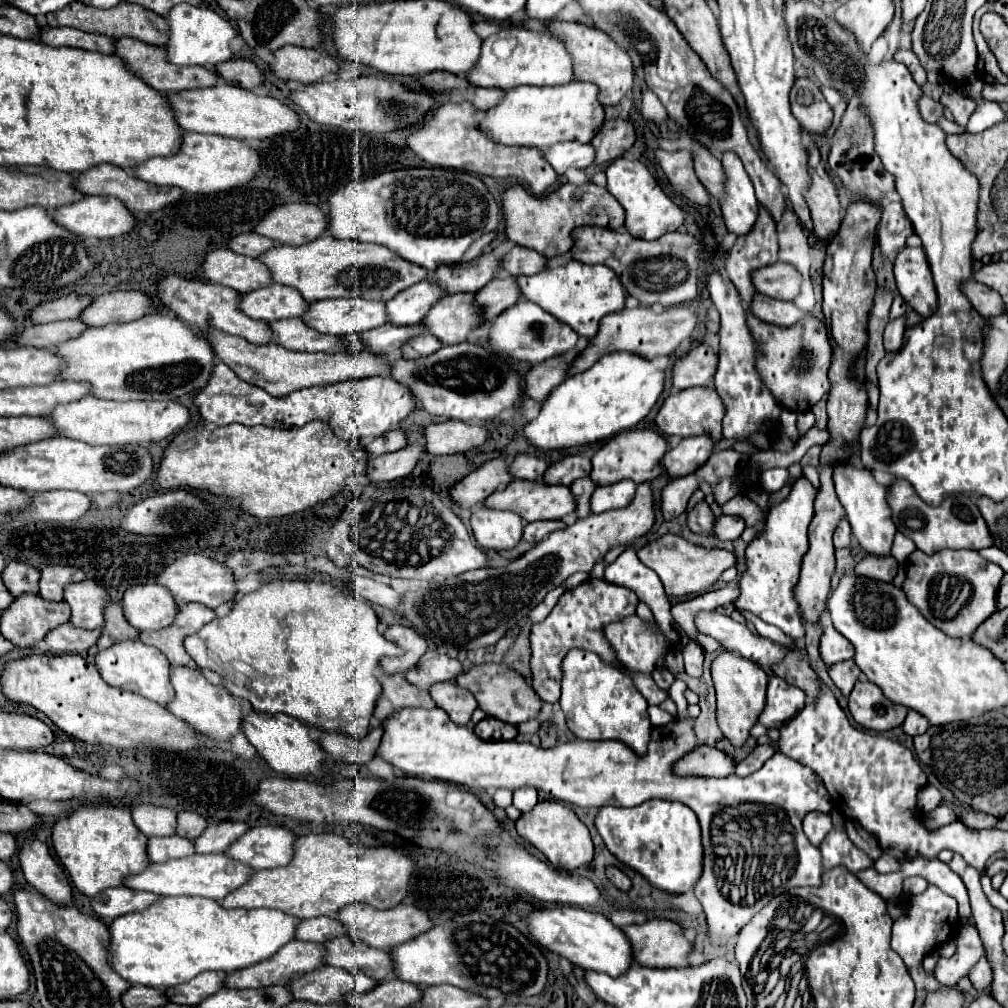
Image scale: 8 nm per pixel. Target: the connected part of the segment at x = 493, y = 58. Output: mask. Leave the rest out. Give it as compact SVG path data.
M510 25L500 33L484 39L480 63L466 77L472 85L478 87L496 87L496 89L512 89L520 85L554 87L574 81L574 67L572 67L572 55L566 51L564 43L556 35L548 31Z

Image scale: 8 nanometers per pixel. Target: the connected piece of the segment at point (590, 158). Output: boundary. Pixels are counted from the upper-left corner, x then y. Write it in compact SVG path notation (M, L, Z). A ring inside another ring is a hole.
M566 141L566 143L552 145L550 149L546 149L544 157L556 169L558 175L564 175L564 171L570 167L576 167L576 169L590 167L594 163L596 149L590 143L582 145L576 141Z

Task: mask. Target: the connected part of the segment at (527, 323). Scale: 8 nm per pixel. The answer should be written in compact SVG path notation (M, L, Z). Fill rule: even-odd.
M520 299L516 305L500 313L490 325L490 343L498 353L508 355L516 361L530 361L532 365L538 365L550 357L570 351L576 345L576 341L578 341L578 335L574 329L558 321L548 311L540 309L540 305L526 299Z

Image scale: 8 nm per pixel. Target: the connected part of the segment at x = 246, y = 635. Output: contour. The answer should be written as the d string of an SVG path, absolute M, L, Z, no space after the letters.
M272 579L264 581L260 589L236 599L226 617L216 617L198 633L188 635L184 645L200 669L222 675L224 687L234 697L248 699L256 711L286 713L324 731L340 731L346 727L352 737L360 739L368 733L370 717L382 691L376 679L380 657L400 655L400 647L384 639L376 625L378 619L370 603L348 591L328 589L324 581Z

